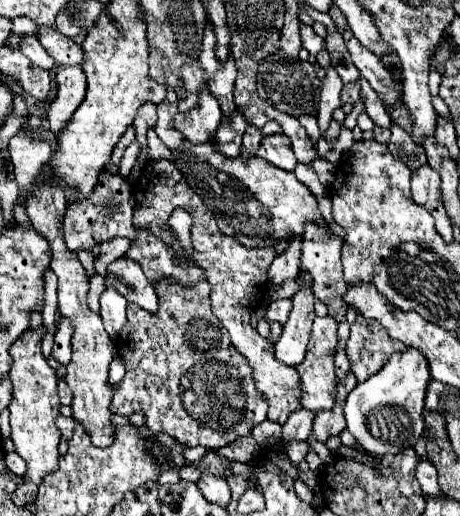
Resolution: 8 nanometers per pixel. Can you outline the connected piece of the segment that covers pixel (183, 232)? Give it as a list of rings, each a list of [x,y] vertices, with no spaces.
[[[175,210],[175,212],[171,214],[171,224],[169,224],[169,228],[171,228],[171,232],[177,234],[177,238],[181,240],[183,250],[185,250],[187,256],[191,254],[191,224],[193,224],[193,220],[191,220],[191,216],[189,216],[187,212]]]

